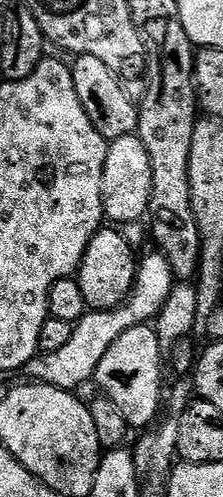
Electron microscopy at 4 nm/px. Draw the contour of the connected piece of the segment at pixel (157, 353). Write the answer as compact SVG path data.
M137 324L135 328L120 334L112 346L108 346L96 366L93 383L98 384L102 391L99 393L118 408L131 429L146 427L158 412L158 398L162 392L162 364L164 368L158 335L154 333L153 327Z

